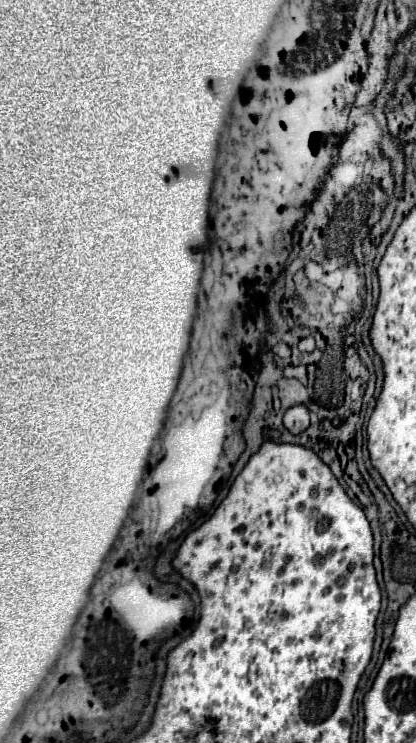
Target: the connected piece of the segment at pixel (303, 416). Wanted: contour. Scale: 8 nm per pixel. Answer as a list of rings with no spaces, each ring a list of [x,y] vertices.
[[[292,406],[286,414],[284,414],[284,426],[292,432],[292,434],[300,434],[310,426],[310,416],[308,416],[308,408],[306,406]]]

